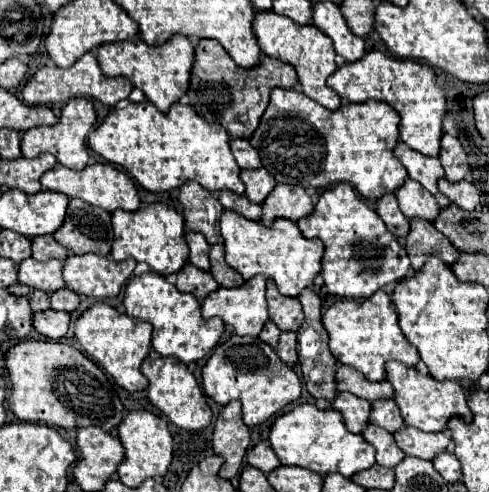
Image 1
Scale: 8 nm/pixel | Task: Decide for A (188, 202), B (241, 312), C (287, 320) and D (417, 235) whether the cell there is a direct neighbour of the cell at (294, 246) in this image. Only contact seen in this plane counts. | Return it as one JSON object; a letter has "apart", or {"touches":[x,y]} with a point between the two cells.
{"A":{"touches":[221,236]},"B":{"touches":[256,275]},"C":{"touches":[279,290]},"D":"apart"}

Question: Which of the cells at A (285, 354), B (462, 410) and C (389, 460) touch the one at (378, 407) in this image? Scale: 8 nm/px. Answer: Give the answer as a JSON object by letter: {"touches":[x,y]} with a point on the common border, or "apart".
{"A":"apart","B":{"touches":[399,411]},"C":{"touches":[382,427]}}

